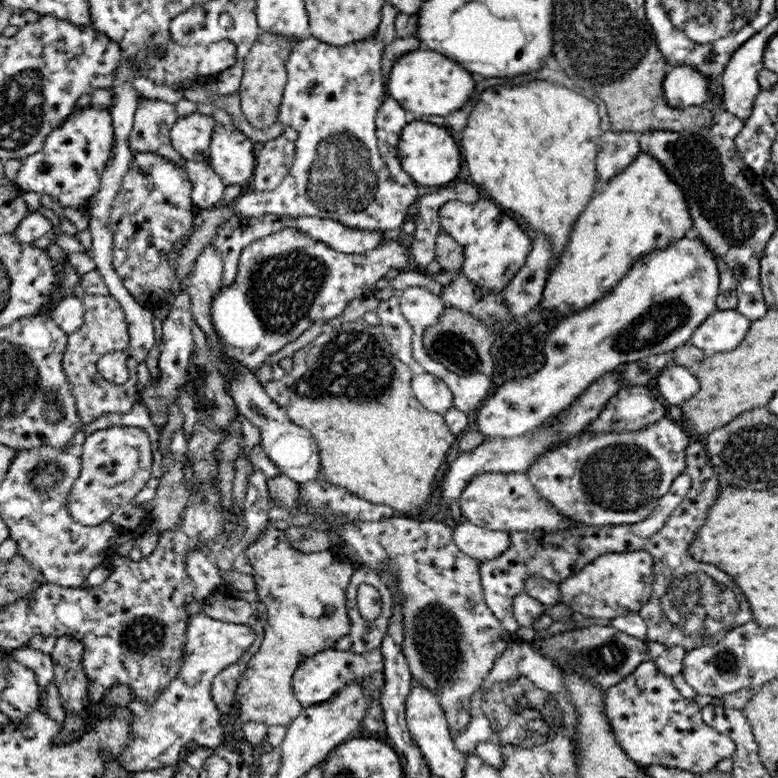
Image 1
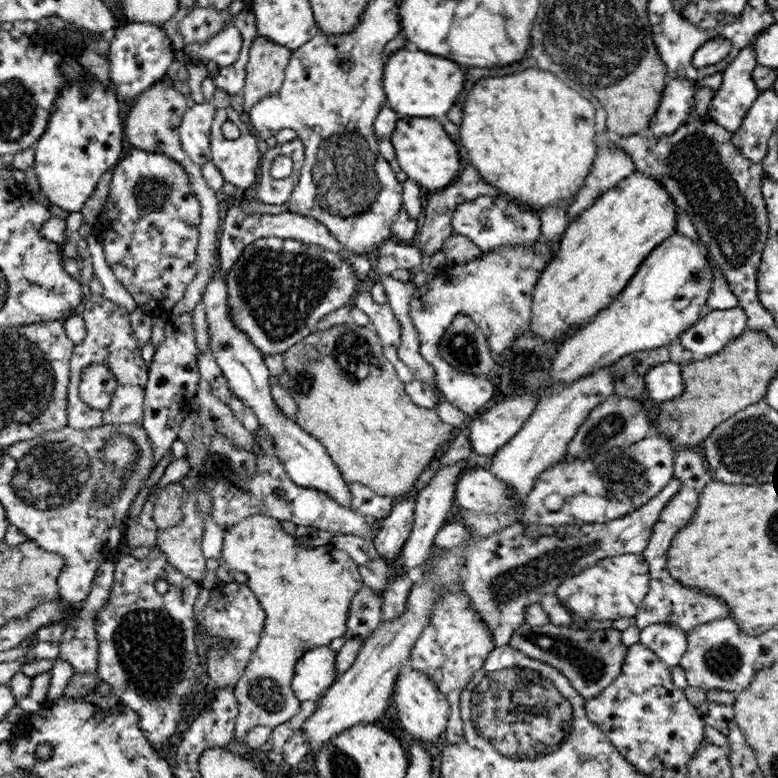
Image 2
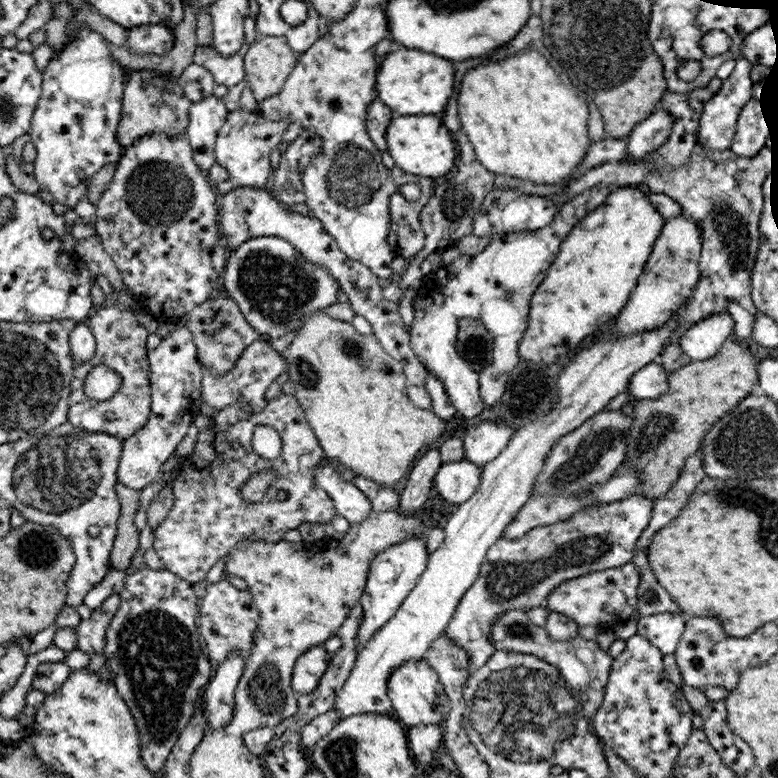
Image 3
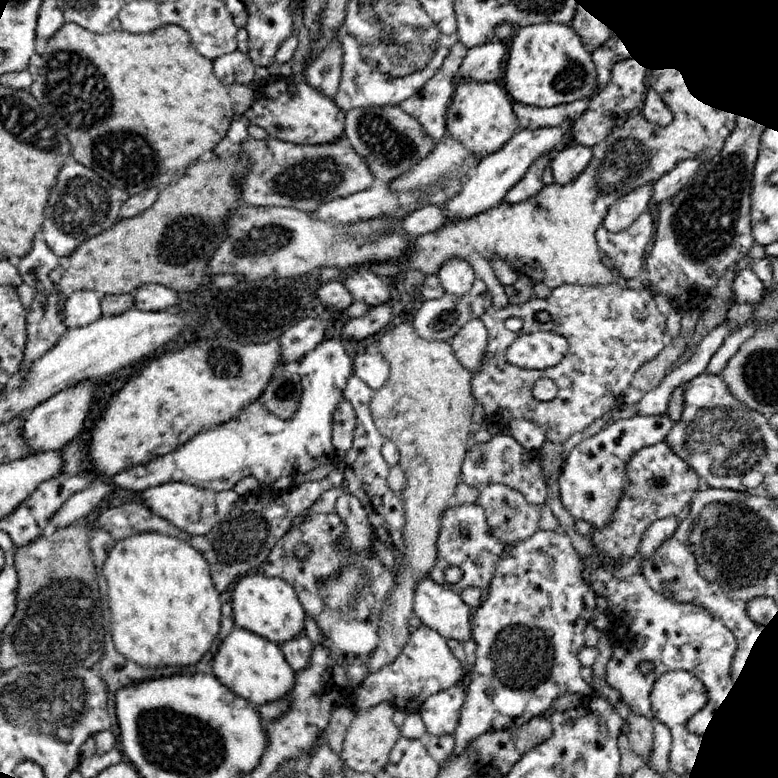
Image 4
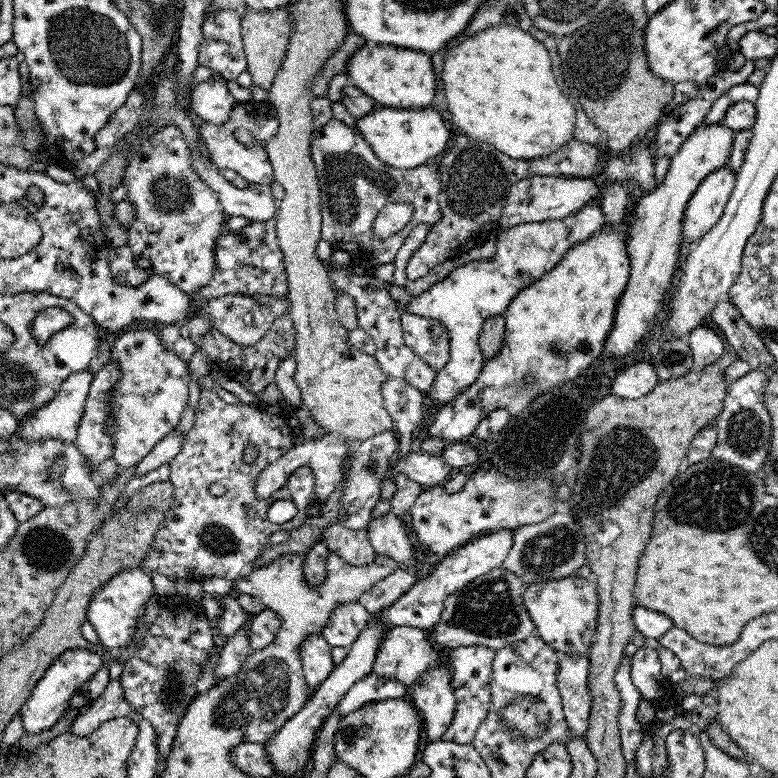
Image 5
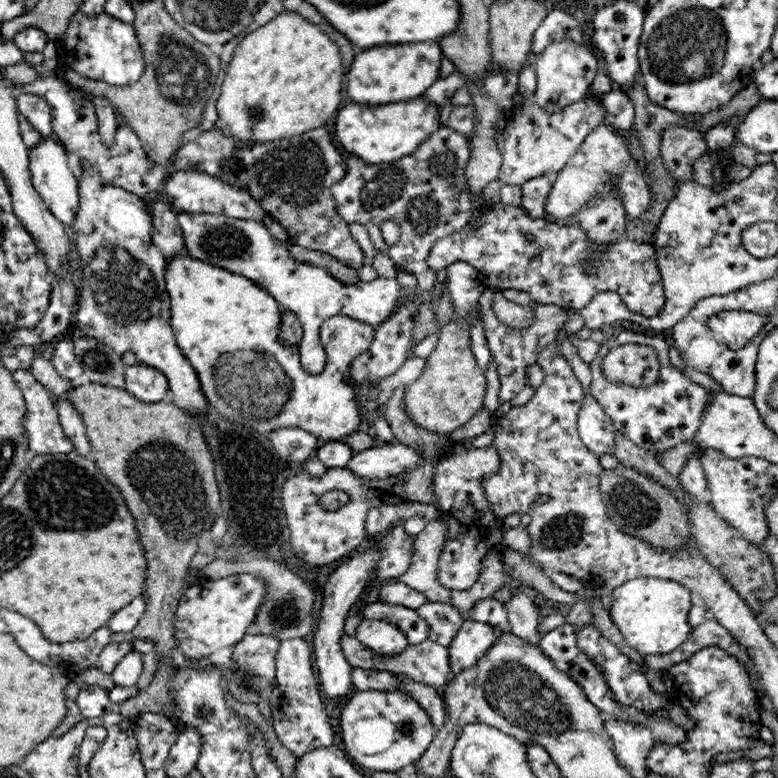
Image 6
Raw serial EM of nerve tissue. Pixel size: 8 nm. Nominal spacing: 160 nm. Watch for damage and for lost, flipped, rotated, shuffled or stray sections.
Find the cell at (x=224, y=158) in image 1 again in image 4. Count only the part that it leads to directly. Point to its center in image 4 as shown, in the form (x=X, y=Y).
(x=426, y=664)

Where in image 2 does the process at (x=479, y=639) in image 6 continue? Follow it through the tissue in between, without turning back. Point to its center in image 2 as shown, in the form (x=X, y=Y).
(x=315, y=673)

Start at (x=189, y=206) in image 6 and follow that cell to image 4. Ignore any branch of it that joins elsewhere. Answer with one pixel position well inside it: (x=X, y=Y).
(x=195, y=510)

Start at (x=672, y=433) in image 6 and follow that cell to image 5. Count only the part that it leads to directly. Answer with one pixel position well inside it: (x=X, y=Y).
(x=150, y=400)

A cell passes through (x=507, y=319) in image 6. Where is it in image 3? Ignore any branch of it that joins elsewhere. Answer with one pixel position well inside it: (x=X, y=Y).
(x=219, y=328)

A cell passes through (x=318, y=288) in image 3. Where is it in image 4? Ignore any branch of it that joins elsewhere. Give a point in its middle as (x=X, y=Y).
(x=463, y=539)

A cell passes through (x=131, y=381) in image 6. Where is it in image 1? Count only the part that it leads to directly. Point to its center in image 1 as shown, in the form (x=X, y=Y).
(x=676, y=385)

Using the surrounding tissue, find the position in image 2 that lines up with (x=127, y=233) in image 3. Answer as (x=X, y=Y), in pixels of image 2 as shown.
(x=127, y=233)

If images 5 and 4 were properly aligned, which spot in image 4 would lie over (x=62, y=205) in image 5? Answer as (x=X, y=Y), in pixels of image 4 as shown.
(x=618, y=687)

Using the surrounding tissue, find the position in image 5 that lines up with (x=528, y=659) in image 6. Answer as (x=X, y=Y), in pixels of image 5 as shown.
(x=249, y=659)

